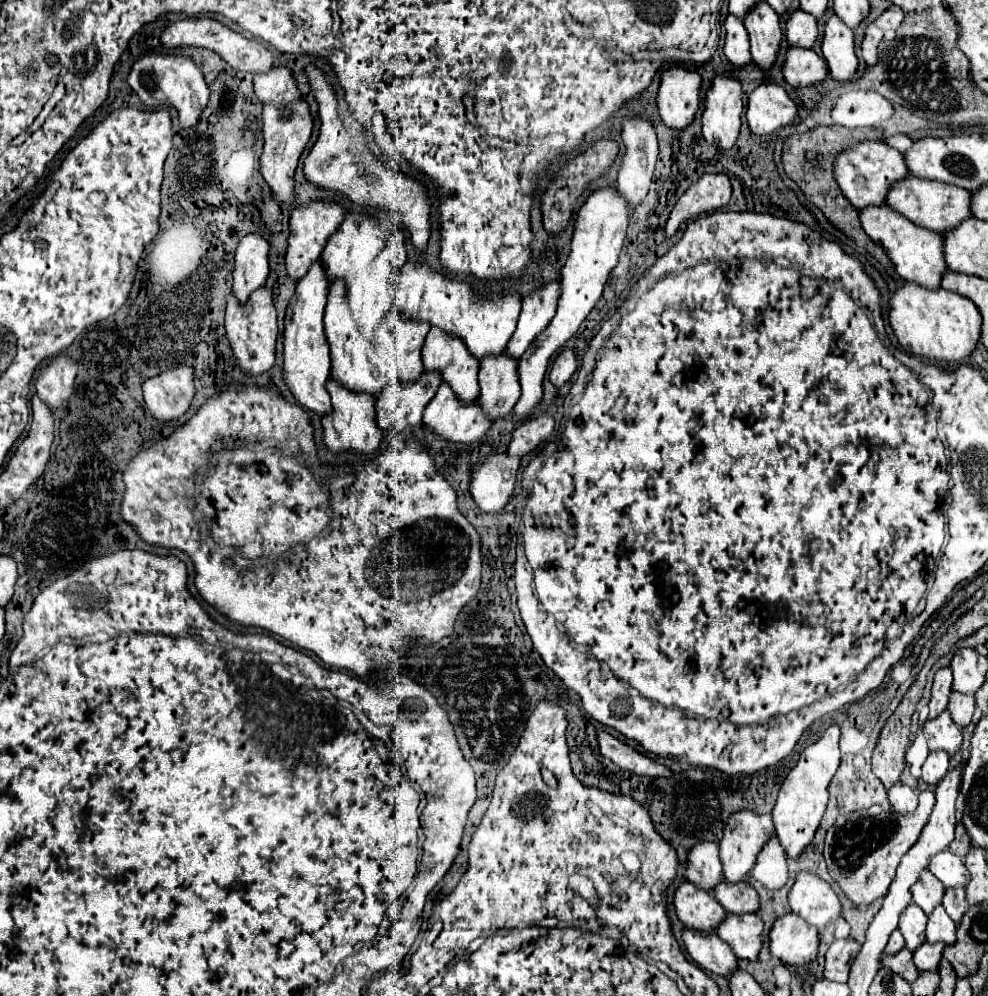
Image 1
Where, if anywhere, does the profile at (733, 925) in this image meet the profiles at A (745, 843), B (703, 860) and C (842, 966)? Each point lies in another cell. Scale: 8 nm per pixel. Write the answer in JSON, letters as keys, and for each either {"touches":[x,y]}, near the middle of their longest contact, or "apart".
{"A":"apart","B":"apart","C":"apart"}

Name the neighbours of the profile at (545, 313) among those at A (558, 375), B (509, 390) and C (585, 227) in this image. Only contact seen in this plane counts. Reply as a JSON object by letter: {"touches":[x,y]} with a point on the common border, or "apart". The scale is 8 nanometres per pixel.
{"A":"apart","B":{"touches":[510,355]},"C":{"touches":[548,323]}}

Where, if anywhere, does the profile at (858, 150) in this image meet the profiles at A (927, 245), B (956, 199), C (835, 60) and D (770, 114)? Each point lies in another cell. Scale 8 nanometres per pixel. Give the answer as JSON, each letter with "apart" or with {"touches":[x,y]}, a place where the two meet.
{"A":{"touches":[871,204]},"B":{"touches":[890,187]},"C":"apart","D":"apart"}

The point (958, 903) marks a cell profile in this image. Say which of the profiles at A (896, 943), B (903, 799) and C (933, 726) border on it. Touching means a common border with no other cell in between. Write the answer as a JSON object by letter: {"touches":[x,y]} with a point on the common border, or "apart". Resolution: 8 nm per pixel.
{"A":"apart","B":"apart","C":"apart"}

